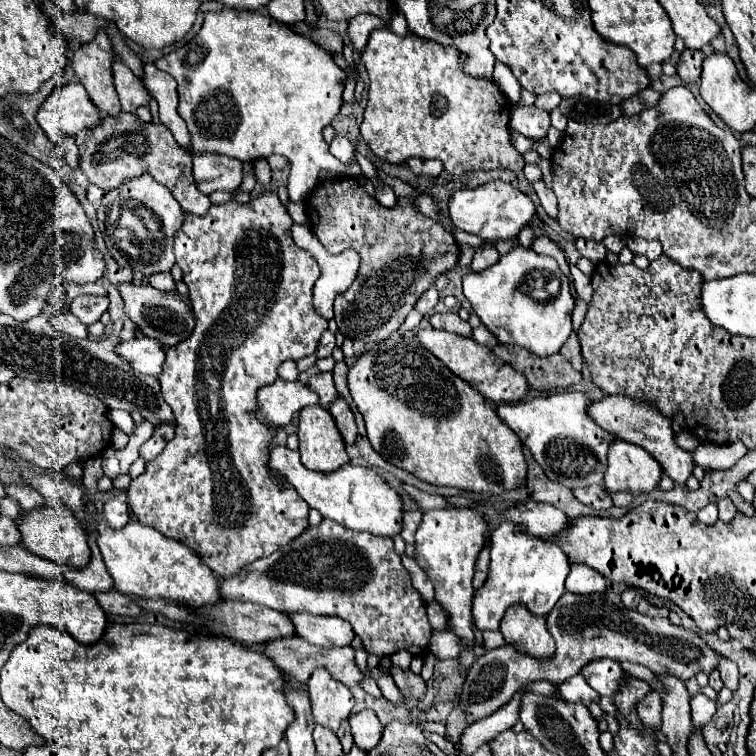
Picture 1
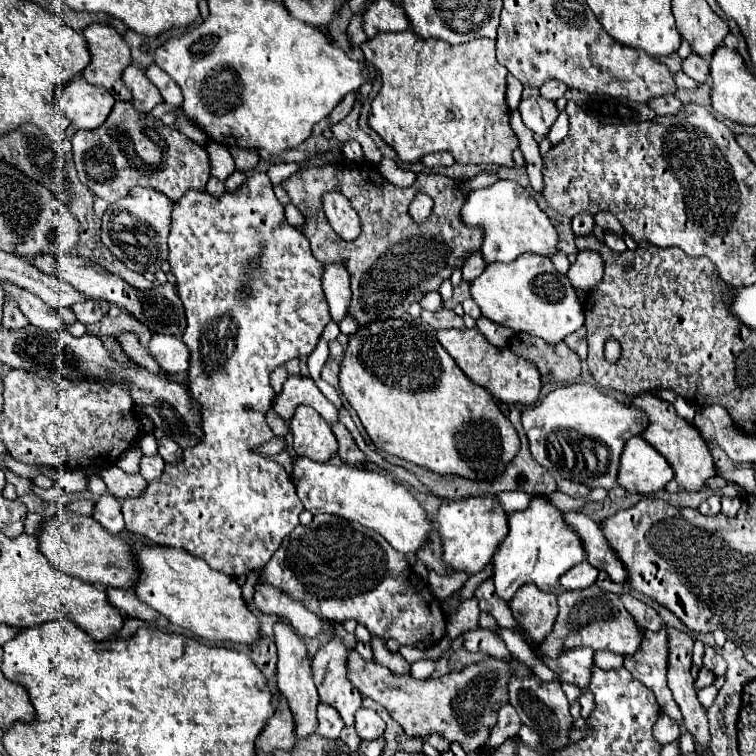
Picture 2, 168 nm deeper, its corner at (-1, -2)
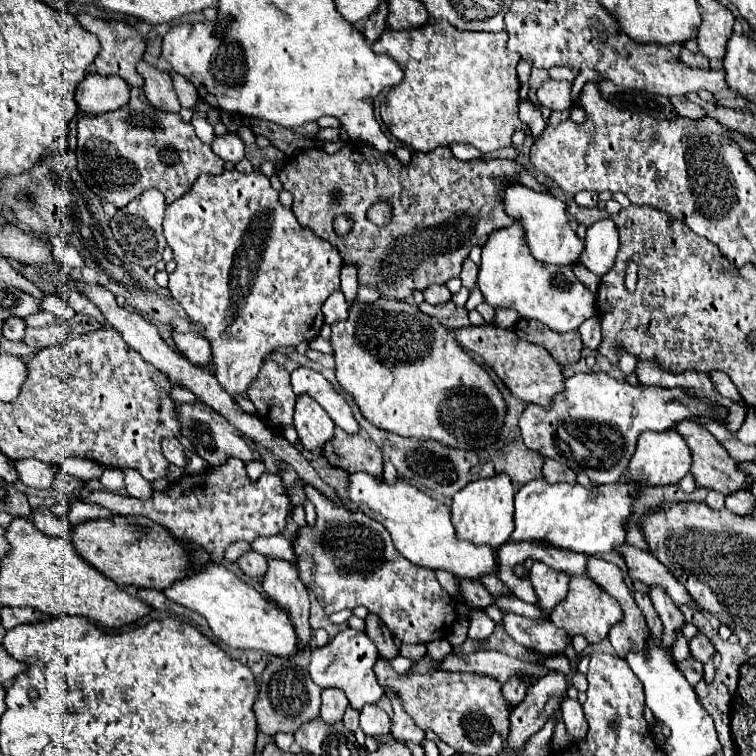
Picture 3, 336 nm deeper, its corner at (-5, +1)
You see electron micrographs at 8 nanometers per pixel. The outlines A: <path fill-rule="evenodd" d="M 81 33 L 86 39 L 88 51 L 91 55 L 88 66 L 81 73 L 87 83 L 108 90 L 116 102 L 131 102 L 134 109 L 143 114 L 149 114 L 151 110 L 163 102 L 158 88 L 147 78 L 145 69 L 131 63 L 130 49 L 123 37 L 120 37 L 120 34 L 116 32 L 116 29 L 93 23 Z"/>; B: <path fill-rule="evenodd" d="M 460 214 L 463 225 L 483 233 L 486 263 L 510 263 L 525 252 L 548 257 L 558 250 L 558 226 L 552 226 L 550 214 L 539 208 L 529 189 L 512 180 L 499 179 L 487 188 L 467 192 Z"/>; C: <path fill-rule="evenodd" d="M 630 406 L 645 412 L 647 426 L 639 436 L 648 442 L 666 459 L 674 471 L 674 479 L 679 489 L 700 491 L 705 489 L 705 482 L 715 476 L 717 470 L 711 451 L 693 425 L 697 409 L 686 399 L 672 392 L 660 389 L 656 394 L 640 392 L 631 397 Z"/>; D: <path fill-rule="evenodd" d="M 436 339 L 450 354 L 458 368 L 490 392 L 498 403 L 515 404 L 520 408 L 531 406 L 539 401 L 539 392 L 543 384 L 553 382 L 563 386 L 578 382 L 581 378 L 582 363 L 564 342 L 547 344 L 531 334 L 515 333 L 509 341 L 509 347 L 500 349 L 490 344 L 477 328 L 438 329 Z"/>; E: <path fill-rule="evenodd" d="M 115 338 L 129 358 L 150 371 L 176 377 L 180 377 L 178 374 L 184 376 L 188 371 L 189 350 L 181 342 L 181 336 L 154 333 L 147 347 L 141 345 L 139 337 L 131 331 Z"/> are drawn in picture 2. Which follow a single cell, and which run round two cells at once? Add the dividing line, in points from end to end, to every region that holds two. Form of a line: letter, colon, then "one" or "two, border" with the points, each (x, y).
A: two, border (131, 63), (121, 74), (123, 84), (130, 93), (131, 101)
B: one
C: two, border (655, 394), (667, 401), (681, 419), (692, 424)
D: two, border (508, 348), (520, 357), (524, 357), (537, 370), (542, 384)
E: two, border (147, 347), (147, 353), (163, 372)

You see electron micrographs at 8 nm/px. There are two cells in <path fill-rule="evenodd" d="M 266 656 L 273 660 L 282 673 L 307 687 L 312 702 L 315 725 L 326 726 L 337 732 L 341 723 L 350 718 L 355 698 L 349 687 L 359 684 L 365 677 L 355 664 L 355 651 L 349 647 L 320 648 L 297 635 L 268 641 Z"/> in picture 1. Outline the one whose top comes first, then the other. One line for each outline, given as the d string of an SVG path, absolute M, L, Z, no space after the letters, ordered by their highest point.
M294 635L268 641L266 656L273 660L279 670L282 670L282 673L288 675L290 679L293 679L298 684L305 685L317 667L326 668L335 680L342 682L347 687L359 684L366 677L366 674L363 674L355 664L355 651L351 648L351 645L349 647L320 648L310 644L308 640Z
M317 667L304 686L312 702L315 725L326 726L336 733L341 723L350 718L356 703L349 687L335 680L323 667Z

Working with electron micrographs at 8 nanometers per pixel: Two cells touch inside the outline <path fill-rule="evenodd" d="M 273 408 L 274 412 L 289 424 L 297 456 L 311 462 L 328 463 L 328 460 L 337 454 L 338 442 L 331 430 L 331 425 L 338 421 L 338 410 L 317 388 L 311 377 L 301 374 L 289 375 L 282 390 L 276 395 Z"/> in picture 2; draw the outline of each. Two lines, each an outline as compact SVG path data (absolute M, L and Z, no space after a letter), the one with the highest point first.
M301 374L289 375L282 390L276 395L274 412L289 424L295 417L296 410L302 405L317 410L328 424L332 425L338 421L336 406L317 388L311 377Z
M299 406L295 417L289 422L290 431L293 434L293 446L297 456L301 456L311 462L328 463L330 458L337 454L338 442L328 424L320 413L309 406Z

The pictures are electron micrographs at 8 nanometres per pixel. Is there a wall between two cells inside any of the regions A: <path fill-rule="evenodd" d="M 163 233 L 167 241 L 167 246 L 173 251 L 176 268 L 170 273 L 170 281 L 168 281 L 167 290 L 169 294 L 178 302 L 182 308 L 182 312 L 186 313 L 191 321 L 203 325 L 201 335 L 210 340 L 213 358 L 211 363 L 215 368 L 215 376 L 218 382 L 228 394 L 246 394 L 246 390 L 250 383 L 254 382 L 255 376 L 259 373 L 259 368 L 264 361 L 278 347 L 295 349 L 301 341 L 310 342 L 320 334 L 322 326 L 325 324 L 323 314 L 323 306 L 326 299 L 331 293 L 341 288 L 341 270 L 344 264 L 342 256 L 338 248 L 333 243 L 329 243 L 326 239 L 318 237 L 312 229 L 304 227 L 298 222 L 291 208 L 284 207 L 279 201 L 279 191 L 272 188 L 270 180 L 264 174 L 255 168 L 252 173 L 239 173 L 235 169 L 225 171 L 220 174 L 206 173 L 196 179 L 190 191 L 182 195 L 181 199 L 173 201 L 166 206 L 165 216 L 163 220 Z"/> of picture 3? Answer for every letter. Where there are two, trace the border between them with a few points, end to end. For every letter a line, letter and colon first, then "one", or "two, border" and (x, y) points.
A: one

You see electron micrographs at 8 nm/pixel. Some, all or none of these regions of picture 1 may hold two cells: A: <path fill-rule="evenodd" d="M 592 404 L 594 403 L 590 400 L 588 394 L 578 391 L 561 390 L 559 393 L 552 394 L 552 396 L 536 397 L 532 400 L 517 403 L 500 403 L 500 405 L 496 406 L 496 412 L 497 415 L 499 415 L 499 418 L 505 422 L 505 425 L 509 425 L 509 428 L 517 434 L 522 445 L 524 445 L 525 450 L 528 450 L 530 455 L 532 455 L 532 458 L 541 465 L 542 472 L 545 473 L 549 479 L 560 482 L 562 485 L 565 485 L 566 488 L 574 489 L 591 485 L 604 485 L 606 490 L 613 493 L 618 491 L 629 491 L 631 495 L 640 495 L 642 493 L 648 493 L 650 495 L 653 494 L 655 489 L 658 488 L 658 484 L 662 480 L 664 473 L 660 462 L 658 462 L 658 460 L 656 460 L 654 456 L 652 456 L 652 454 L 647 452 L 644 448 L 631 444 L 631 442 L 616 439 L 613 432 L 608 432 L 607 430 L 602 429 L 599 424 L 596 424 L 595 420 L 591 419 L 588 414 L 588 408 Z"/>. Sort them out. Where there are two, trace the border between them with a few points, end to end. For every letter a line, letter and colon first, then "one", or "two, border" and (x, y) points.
A: two, border (615, 438), (607, 451), (607, 466), (603, 476), (604, 484)

